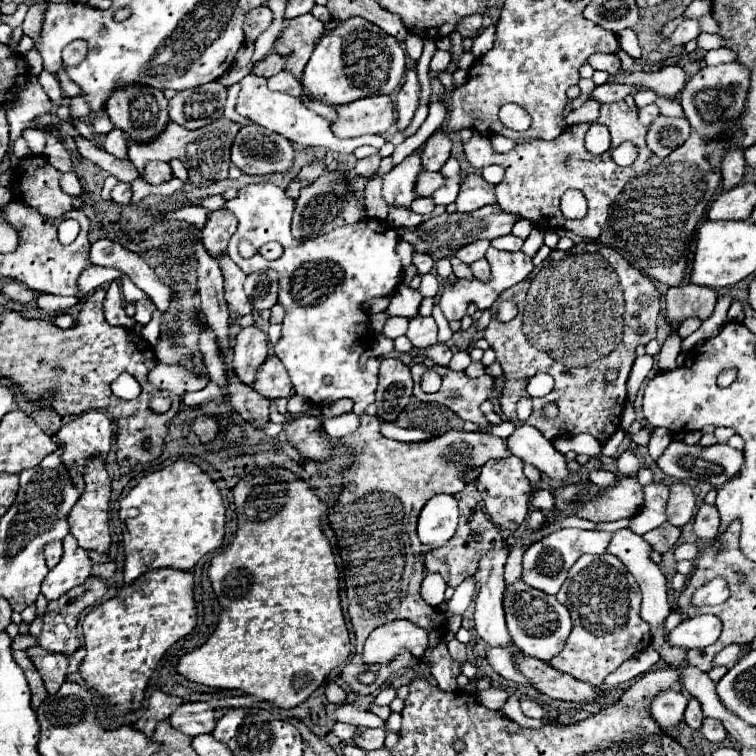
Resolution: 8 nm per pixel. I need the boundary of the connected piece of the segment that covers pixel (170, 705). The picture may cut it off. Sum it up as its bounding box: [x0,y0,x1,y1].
[134,691,182,737]

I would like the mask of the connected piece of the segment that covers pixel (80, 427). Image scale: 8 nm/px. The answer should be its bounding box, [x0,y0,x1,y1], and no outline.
[56,411,114,475]

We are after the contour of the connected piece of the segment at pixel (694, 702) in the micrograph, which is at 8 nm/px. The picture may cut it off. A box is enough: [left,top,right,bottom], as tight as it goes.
[684,697,704,729]

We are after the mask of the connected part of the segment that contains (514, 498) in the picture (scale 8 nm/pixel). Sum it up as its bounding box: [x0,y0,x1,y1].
[476,455,534,531]

